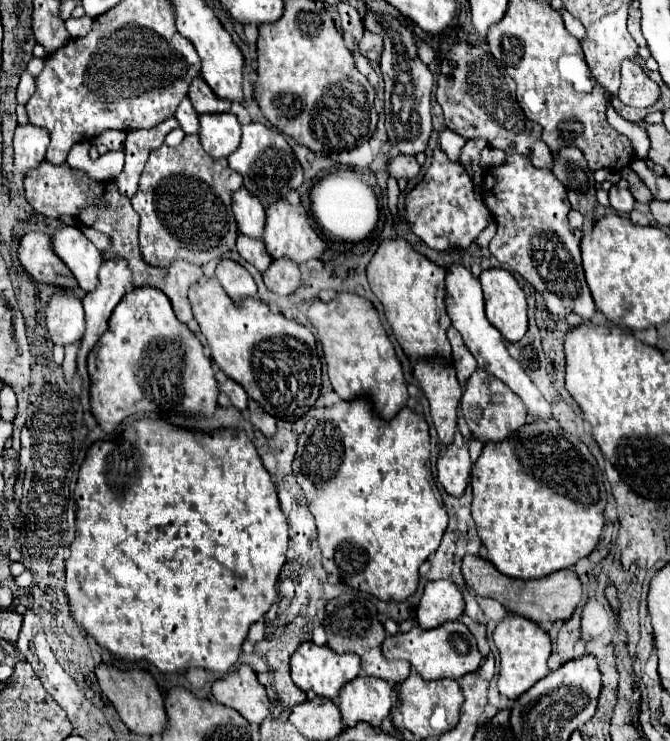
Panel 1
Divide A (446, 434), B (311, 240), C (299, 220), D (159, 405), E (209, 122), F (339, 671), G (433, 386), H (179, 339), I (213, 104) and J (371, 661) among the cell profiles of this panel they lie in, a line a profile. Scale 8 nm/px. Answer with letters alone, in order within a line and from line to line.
A G
B C
D H
E
F
I
J

